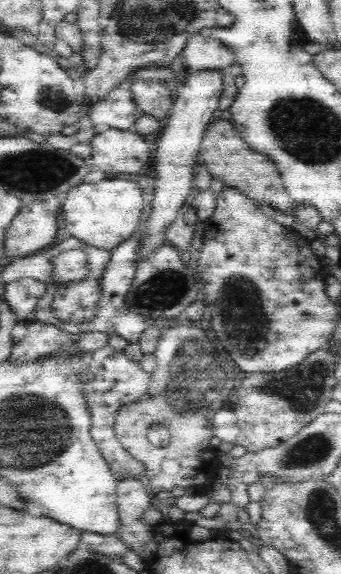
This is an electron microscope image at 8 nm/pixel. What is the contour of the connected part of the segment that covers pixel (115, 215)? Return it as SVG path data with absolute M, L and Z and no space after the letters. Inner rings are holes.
M106 179L98 185L76 185L64 197L60 213L66 223L66 233L80 239L86 245L94 245L106 251L114 251L122 241L128 241L136 233L136 227L144 215L146 203L142 199L144 191L136 181Z

